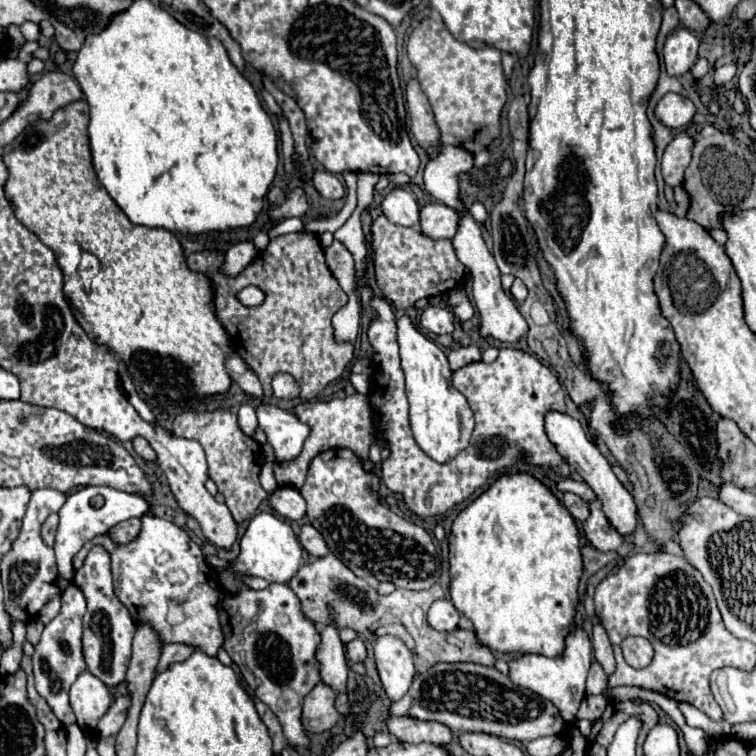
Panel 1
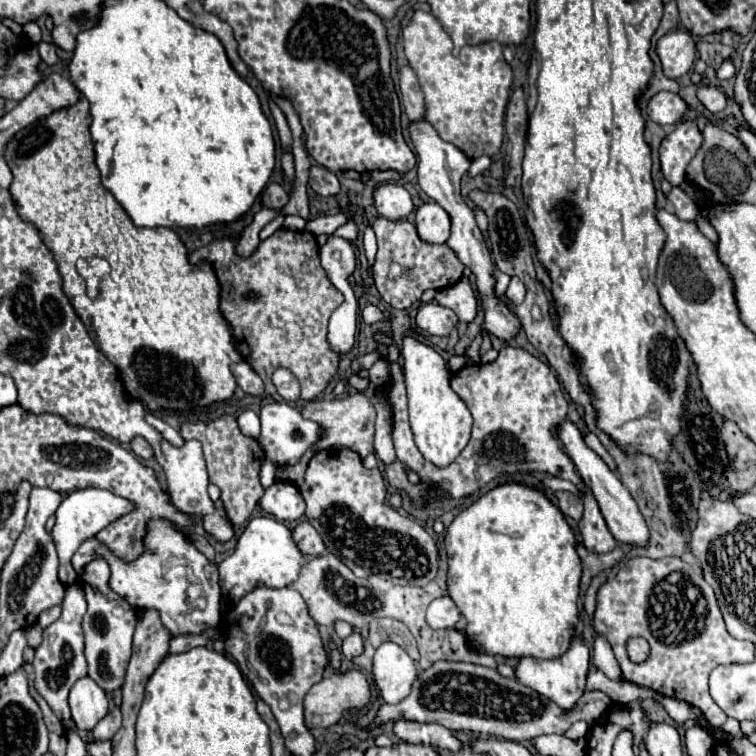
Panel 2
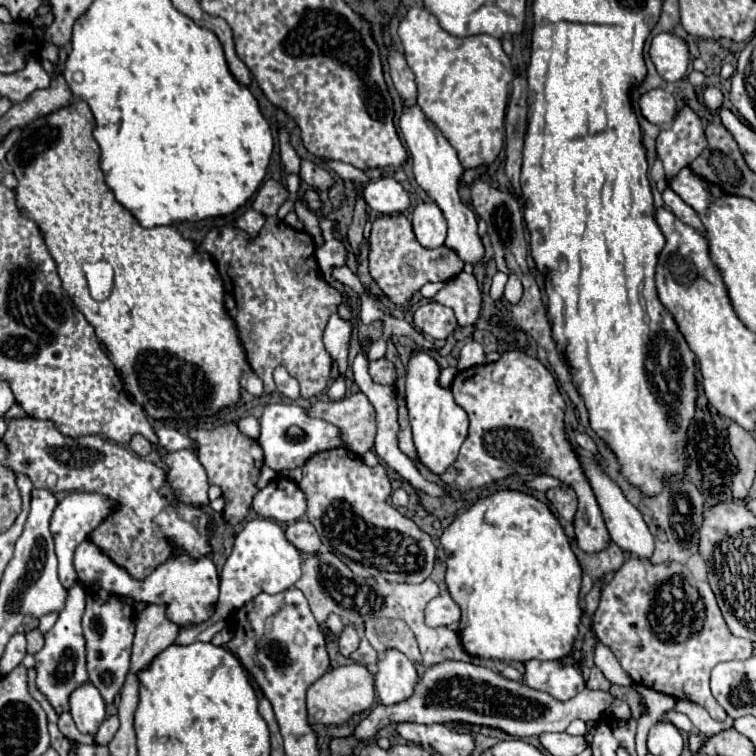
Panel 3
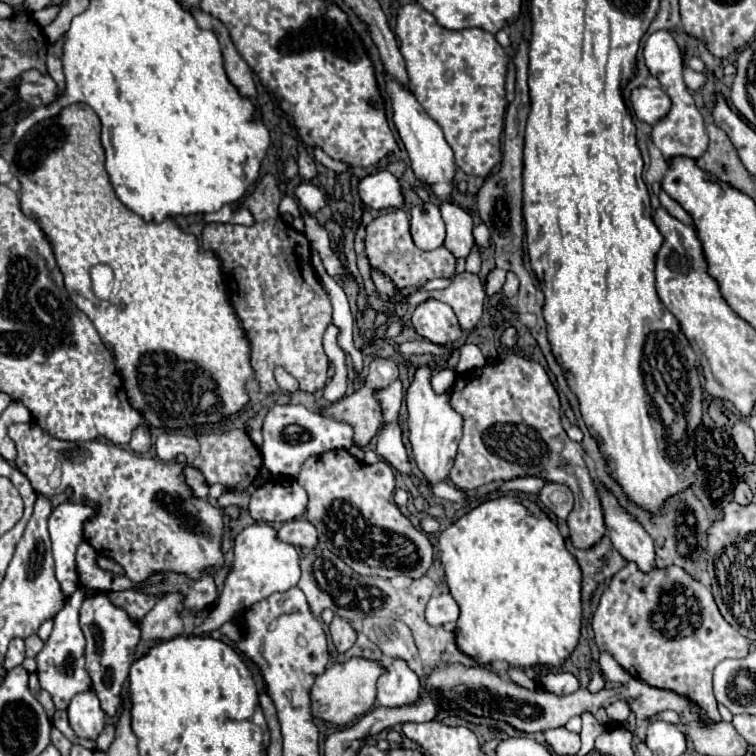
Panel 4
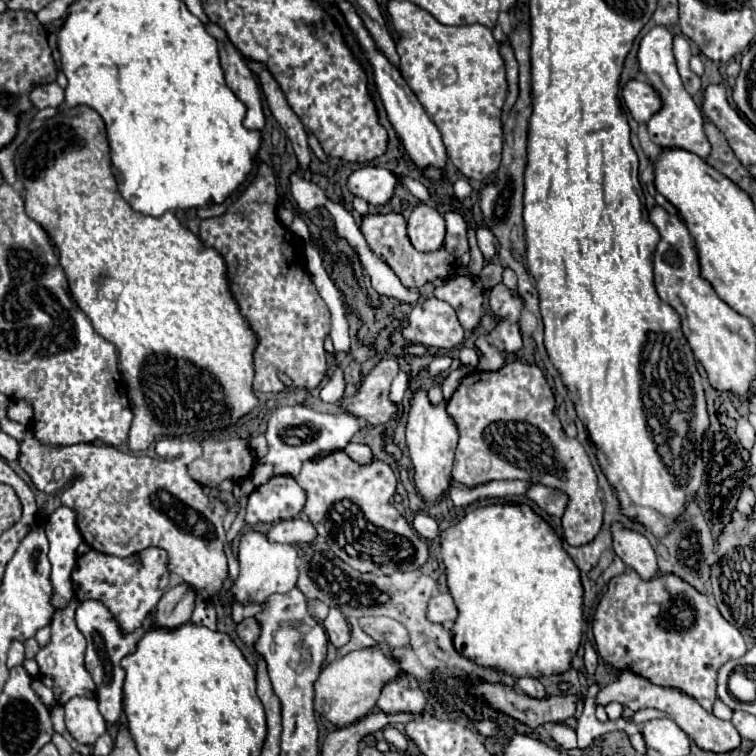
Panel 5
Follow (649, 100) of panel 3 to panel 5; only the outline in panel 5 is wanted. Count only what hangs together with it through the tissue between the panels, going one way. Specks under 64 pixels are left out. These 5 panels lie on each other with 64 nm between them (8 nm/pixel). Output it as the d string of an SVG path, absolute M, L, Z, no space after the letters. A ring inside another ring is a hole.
M636 78L628 80L622 86L620 94L628 112L636 122L648 122L648 116L660 110L660 96L656 96L656 90L642 80Z

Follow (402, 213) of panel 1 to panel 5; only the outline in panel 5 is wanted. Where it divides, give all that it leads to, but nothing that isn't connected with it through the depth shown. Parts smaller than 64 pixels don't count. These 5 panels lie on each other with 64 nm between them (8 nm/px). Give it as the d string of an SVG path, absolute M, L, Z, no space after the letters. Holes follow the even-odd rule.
M360 166L348 176L346 186L354 196L360 196L366 202L378 206L392 198L396 176L382 166Z

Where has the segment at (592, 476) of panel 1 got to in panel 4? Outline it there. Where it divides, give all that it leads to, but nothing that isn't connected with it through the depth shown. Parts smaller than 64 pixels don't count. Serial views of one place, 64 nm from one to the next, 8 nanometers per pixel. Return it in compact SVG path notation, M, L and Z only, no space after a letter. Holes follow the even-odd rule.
M608 490L602 492L602 508L606 518L606 530L614 548L624 560L634 562L642 572L654 570L654 544L644 528L622 510L616 496Z

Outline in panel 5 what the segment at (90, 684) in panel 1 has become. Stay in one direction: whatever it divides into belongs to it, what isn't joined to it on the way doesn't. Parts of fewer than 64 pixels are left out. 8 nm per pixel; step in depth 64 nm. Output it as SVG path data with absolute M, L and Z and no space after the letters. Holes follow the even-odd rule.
M84 696L70 698L64 704L64 710L66 728L72 734L72 738L78 740L80 744L94 744L106 732L106 722L100 716L94 698Z

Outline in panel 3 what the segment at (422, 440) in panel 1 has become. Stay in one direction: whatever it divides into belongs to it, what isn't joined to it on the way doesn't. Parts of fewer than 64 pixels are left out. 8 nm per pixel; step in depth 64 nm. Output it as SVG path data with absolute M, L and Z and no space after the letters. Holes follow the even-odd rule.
M416 350L412 354L406 376L406 406L410 414L412 438L418 452L418 460L436 476L444 474L454 464L460 444L468 436L468 416L454 402L452 392L438 386L438 374L440 368L428 352Z

